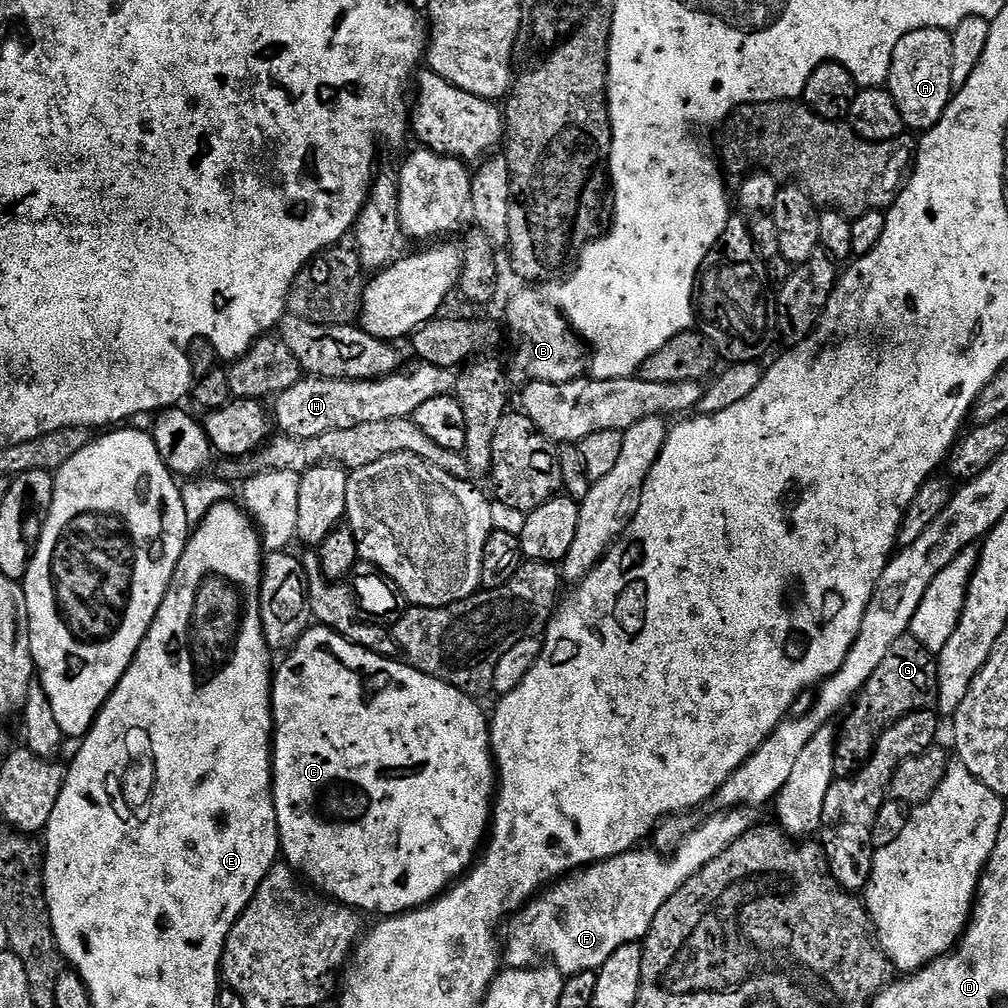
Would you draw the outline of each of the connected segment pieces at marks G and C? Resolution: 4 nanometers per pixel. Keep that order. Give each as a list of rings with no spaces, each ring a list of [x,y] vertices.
[[[911,634],[898,638],[898,642],[890,646],[886,658],[882,658],[878,670],[870,674],[866,686],[855,697],[850,711],[843,717],[844,725],[839,725],[834,758],[837,780],[850,778],[872,759],[872,752],[881,734],[889,726],[906,714],[925,711],[935,701],[937,663],[934,653]]]
[[[309,627],[295,648],[281,660],[284,661],[281,664],[279,661],[272,678],[272,797],[283,859],[305,881],[361,914],[381,912],[379,915],[384,918],[398,916],[413,908],[422,908],[444,895],[472,867],[490,832],[498,777],[492,755],[490,720],[486,712],[462,690],[419,672],[407,662],[374,654],[328,628]]]

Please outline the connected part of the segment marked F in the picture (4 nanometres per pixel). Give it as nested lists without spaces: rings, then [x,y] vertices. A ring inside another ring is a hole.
[[[728,810],[725,811],[723,814],[716,814],[720,816],[710,817],[709,820],[706,821],[705,824],[701,826],[701,828],[700,825],[693,827],[692,831],[689,832],[688,835],[685,836],[684,839],[681,840],[680,843],[676,845],[674,851],[671,854],[665,854],[663,851],[660,850],[651,850],[652,852],[640,852],[641,850],[633,850],[630,852],[623,852],[623,854],[621,854],[620,856],[611,856],[609,860],[600,860],[596,864],[589,864],[587,868],[581,868],[577,871],[569,872],[567,876],[555,881],[555,883],[553,883],[551,886],[545,887],[543,891],[539,893],[539,895],[529,900],[528,903],[524,905],[521,911],[515,913],[514,919],[511,921],[511,923],[513,922],[513,924],[510,925],[508,928],[508,940],[506,936],[506,939],[503,941],[502,944],[503,963],[507,965],[508,968],[531,968],[533,966],[539,965],[541,961],[543,961],[540,960],[543,958],[543,956],[549,956],[549,958],[552,959],[549,961],[551,961],[551,963],[555,965],[555,967],[559,968],[560,971],[564,973],[565,977],[577,976],[579,972],[596,972],[598,969],[600,969],[603,966],[603,964],[605,964],[606,961],[608,961],[608,959],[610,958],[610,954],[614,954],[614,950],[622,950],[622,946],[626,946],[627,944],[635,944],[637,942],[643,941],[644,937],[647,936],[648,931],[650,930],[650,926],[654,922],[654,914],[658,914],[658,910],[662,910],[662,906],[666,906],[666,902],[669,900],[669,898],[672,897],[674,893],[676,893],[677,890],[681,888],[681,886],[683,886],[683,884],[687,882],[687,880],[690,879],[694,874],[698,874],[698,870],[702,870],[702,866],[706,866],[706,862],[714,862],[714,858],[718,858],[718,854],[722,854],[722,850],[726,850],[726,846],[730,846],[734,842],[738,842],[738,838],[742,838],[742,834],[746,834],[746,830],[750,830],[751,828],[754,827],[754,819],[752,820],[751,814],[753,815],[753,813],[748,810]]]

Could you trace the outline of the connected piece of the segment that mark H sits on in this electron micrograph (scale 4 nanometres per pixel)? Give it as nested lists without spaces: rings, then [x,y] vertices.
[[[412,362],[399,372],[382,376],[379,380],[335,380],[321,376],[308,376],[294,382],[290,390],[275,397],[274,424],[283,435],[294,438],[314,438],[330,430],[346,430],[350,426],[362,426],[362,422],[386,422],[387,420],[406,420],[415,417],[418,406],[430,402],[430,398],[449,395],[455,389],[457,373],[450,368],[439,368],[433,364]]]

